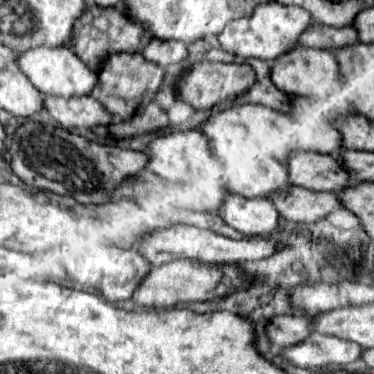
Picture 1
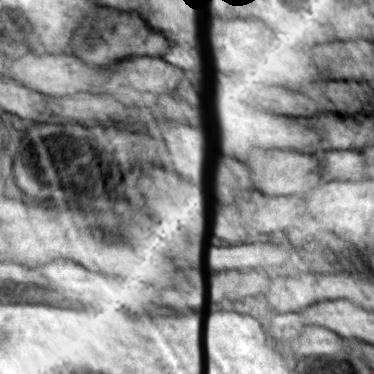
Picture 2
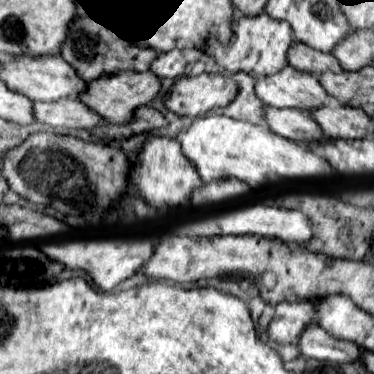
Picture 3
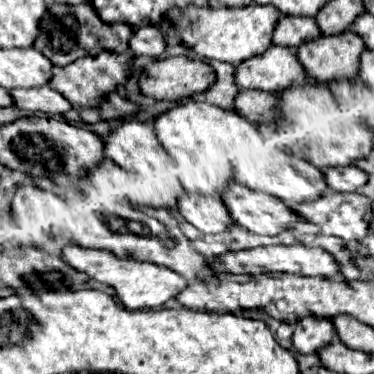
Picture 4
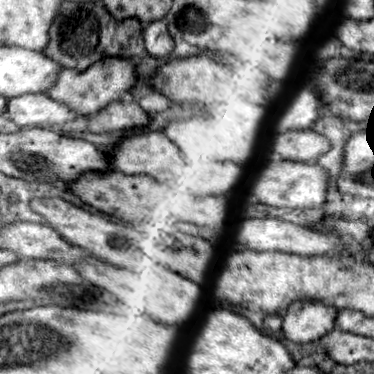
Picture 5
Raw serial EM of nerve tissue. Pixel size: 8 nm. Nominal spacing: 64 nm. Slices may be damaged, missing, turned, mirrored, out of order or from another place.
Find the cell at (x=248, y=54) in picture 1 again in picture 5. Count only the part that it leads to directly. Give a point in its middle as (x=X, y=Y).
(x=219, y=20)

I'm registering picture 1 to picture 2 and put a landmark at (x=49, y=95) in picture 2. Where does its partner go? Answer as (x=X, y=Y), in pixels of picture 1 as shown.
(x=36, y=88)

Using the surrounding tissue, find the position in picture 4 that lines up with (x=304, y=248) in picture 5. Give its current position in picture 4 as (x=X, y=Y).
(x=333, y=274)

